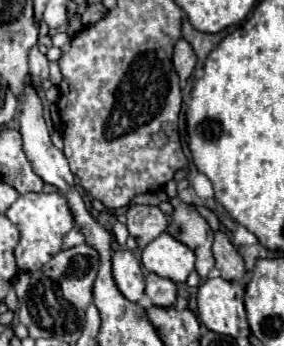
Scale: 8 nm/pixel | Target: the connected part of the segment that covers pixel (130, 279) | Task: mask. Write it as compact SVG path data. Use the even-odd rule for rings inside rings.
M129 249L115 251L111 257L111 271L115 285L119 287L123 297L129 299L131 303L139 303L143 297L145 283L141 263L135 259L135 255Z

